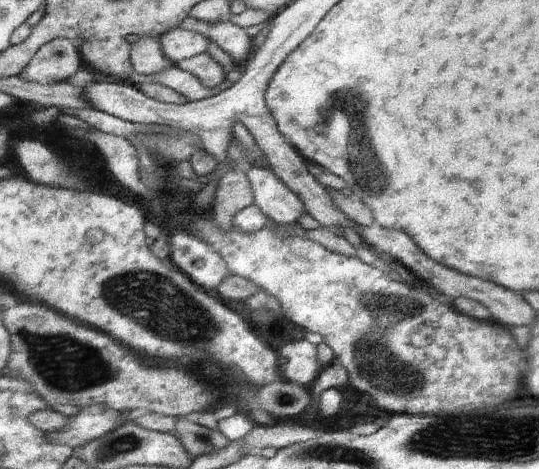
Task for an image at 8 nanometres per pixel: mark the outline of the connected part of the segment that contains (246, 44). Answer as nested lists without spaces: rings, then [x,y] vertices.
[[[187,16],[180,27],[204,35],[235,61],[247,60],[252,53],[252,38],[245,33],[245,29],[232,21],[221,20],[209,23]]]

